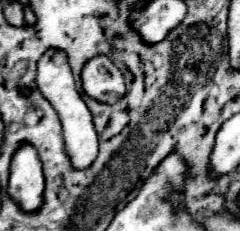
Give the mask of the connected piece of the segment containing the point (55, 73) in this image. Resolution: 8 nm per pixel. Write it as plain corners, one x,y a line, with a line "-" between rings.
48,49
40,57
36,83
38,83
40,93
52,103
52,107
60,115
62,133
64,133
64,145
66,145
66,155
68,155
72,167
76,167
76,169
88,169
96,161
96,155
98,155
98,135
96,135
94,123
92,123
92,113
88,111
86,103
82,101
80,93
76,91
74,77
72,77
72,71
70,71
70,65
68,65
68,59
66,59
64,51
60,51
60,49

